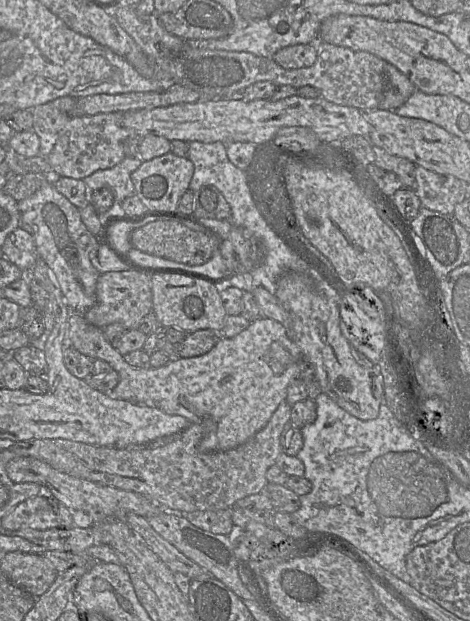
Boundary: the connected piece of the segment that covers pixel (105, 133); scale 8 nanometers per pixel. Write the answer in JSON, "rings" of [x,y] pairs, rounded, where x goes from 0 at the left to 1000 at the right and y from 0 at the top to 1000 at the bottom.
{"rings":[[[134,155],[66,174],[68,208],[85,227],[83,250],[100,258],[117,282],[177,290],[209,274],[232,272],[255,262],[268,253],[266,227],[296,222],[296,217],[264,203],[264,180],[149,187],[147,177],[162,159]]]}

